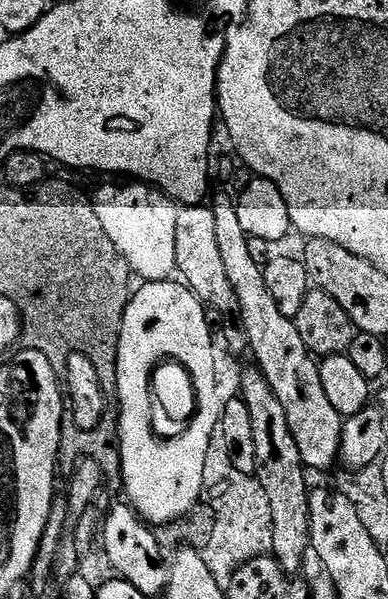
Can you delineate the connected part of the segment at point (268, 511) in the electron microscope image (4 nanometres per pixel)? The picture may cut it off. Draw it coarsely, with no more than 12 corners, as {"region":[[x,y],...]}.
{"region":[[229,473],[202,550],[221,583],[271,552],[272,505],[255,476]]}

